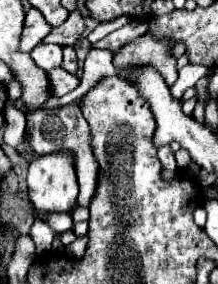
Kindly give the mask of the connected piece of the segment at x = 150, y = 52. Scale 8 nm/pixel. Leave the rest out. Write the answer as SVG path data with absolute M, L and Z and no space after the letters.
M146 32L132 42L124 44L118 52L114 52L114 66L116 68L130 68L138 64L152 64L158 72L166 78L166 84L172 86L178 78L176 74L176 58L172 56L172 40L154 38L154 34Z

